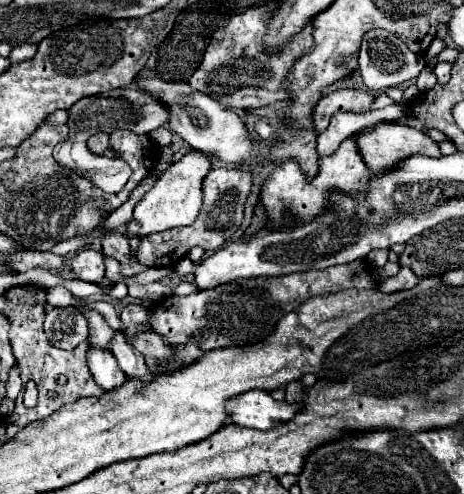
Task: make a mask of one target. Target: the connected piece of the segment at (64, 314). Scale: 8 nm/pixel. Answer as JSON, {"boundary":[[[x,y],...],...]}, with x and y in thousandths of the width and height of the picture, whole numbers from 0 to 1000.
{"boundary":[[[157,619],[114,623],[97,640],[97,676],[114,700],[136,709],[157,709],[170,692],[192,684],[188,644]]]}

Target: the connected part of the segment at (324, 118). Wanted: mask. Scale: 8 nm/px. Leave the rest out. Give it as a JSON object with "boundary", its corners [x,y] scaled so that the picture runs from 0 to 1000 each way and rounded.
{"boundary":[[[735,178],[722,182],[705,194],[696,194],[675,227],[675,243],[679,243],[679,267],[692,271],[705,255],[709,243],[722,227],[791,227],[800,223],[808,194],[800,186],[787,182],[752,182],[752,178]]]}

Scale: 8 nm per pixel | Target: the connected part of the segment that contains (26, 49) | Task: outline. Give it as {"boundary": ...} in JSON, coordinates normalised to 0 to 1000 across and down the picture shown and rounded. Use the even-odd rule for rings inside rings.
{"boundary":[[[50,85],[41,93],[28,97],[19,121],[24,126],[45,126],[45,121],[58,121],[58,117],[71,117],[80,105],[80,89],[63,89],[63,85]]]}

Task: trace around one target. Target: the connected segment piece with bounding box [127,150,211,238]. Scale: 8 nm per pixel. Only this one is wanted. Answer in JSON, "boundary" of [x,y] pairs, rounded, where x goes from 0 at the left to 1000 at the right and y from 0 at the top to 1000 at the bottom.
{"boundary":[[[429,304],[399,312],[390,324],[373,328],[313,393],[313,401],[291,417],[287,445],[274,453],[282,478],[321,478],[334,470],[369,466],[377,457],[407,457],[420,449],[433,421],[433,368],[455,344],[455,320]]]}

